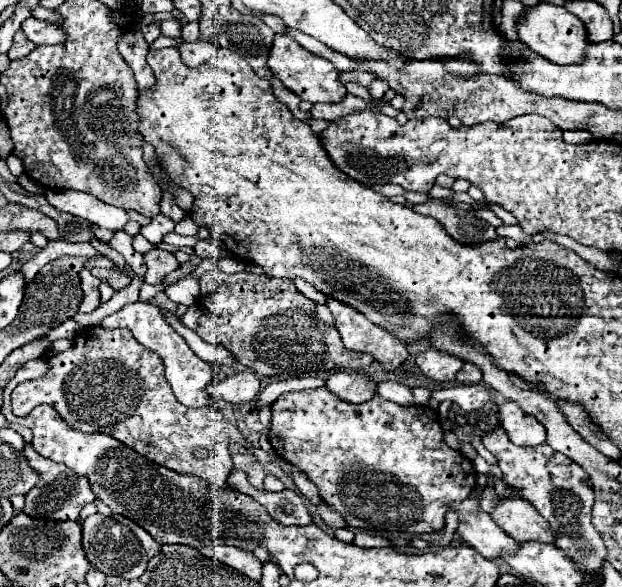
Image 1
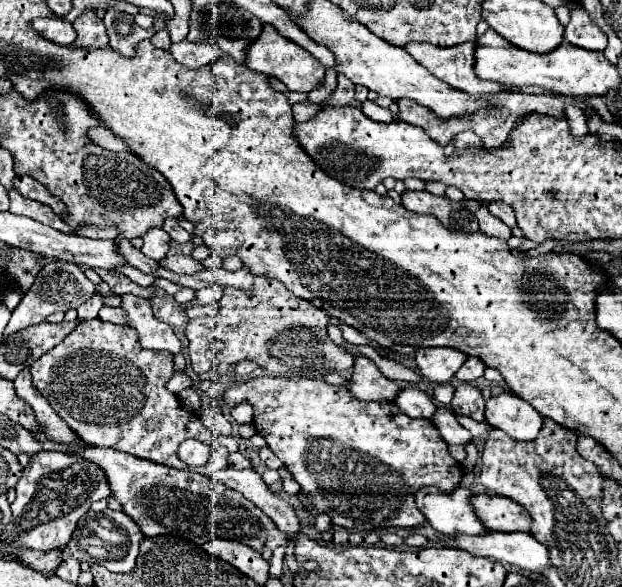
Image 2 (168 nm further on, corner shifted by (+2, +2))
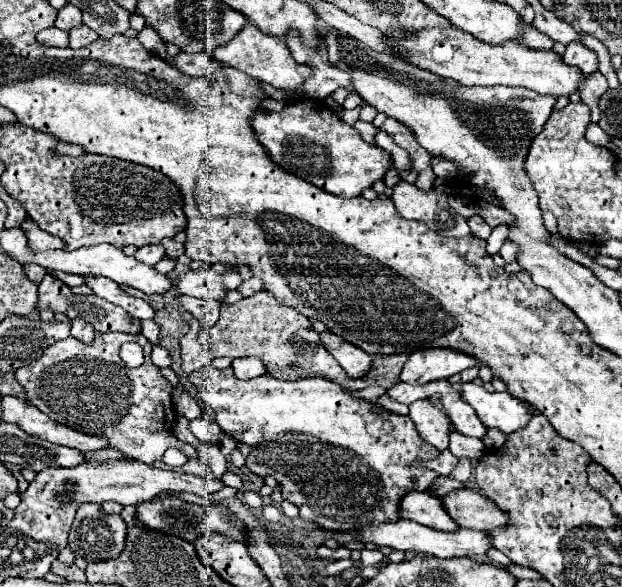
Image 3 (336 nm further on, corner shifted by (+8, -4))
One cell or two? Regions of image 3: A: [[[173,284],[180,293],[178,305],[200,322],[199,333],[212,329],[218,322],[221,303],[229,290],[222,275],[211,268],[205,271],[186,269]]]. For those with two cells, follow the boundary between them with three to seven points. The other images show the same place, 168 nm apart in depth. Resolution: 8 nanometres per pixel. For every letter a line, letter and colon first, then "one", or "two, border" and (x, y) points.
A: two, border (180, 294), (188, 294), (207, 300), (217, 300), (220, 303)

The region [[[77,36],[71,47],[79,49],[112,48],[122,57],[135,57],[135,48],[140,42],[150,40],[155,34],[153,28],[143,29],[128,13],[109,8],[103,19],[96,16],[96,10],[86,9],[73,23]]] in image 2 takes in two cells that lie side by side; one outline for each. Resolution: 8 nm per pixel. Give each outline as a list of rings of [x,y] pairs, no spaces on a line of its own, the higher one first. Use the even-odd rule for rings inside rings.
[[[113,8],[106,10],[103,23],[109,38],[109,48],[114,49],[122,57],[135,57],[137,45],[150,40],[155,34],[153,28],[143,29],[134,22],[132,15]]]
[[[86,9],[78,15],[73,23],[77,36],[71,47],[79,49],[105,49],[109,48],[109,38],[106,34],[103,19],[96,16],[96,10]]]

